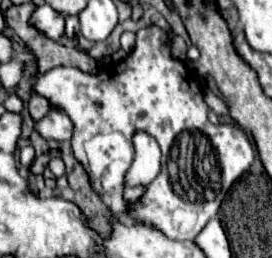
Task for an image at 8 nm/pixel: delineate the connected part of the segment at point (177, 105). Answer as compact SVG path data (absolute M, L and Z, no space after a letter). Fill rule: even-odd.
M150 24L148 30L136 32L136 46L126 56L126 60L104 66L98 74L84 74L78 68L66 68L66 66L52 68L50 72L34 80L32 90L48 98L52 106L64 110L72 118L74 154L86 168L94 190L102 196L102 200L118 220L129 226L134 222L142 222L174 240L194 240L198 232L204 228L204 224L212 216L216 216L230 186L252 166L254 148L242 128L234 124L214 126L208 120L208 106L202 98L200 80L198 76L188 72L184 62L172 56L172 38L174 30L164 30L156 24ZM138 130L158 140L162 148L162 172L152 184L146 186L146 192L140 202L128 204L124 198L126 188L124 174L132 164L132 134Z

